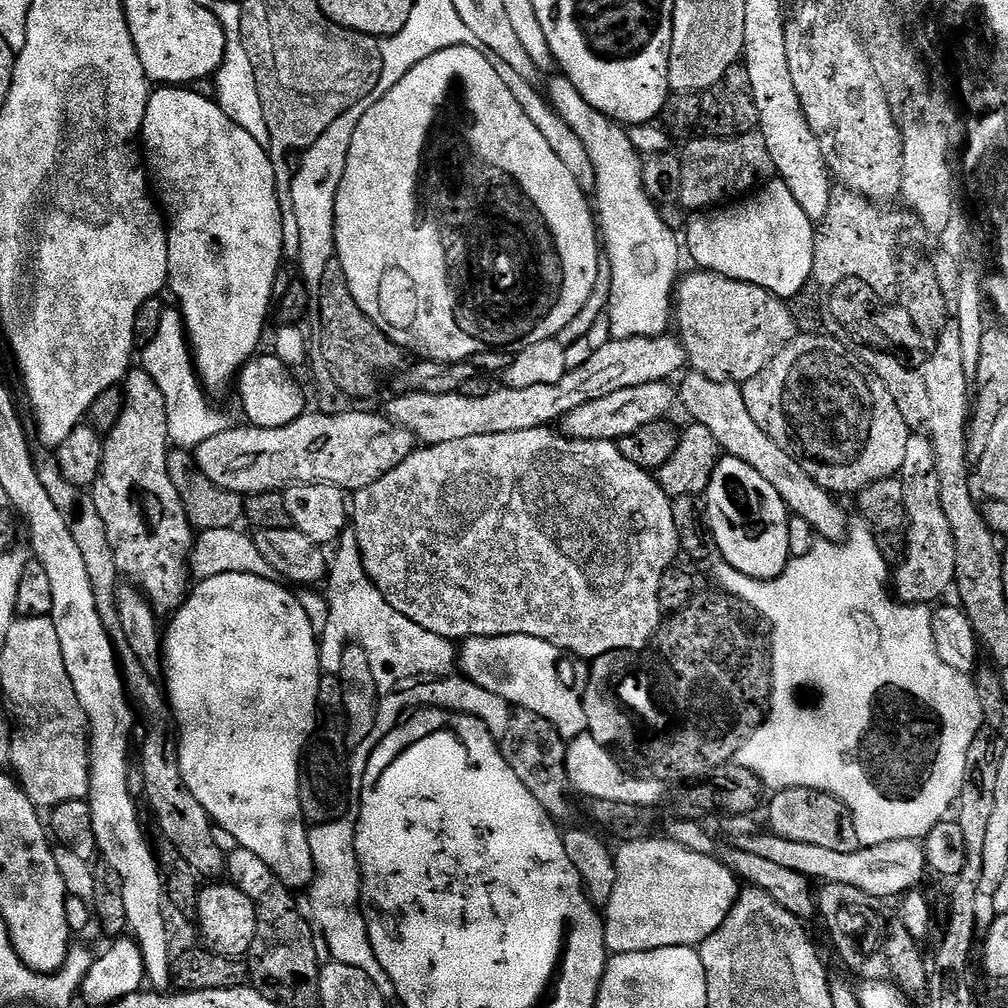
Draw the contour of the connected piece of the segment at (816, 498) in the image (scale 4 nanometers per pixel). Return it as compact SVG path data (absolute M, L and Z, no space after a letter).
M689 371L684 378L680 388L678 384L678 400L681 405L684 403L685 410L692 415L691 419L706 426L706 430L710 430L710 434L718 438L721 449L727 455L746 462L746 466L754 466L754 470L758 470L758 474L762 474L762 478L766 478L766 482L770 482L770 486L778 490L789 513L806 518L821 541L843 541L848 535L850 519L840 509L840 504L836 501L839 499L818 486L818 482L814 482L814 478L810 478L810 474L806 474L806 470L802 470L802 466L798 466L798 462L794 462L794 458L790 458L790 454L786 454L786 450L782 450L782 446L778 446L778 442L774 442L774 438L770 438L766 430L762 430L758 422L754 422L754 418L750 418L743 387L739 384L714 382L701 372Z

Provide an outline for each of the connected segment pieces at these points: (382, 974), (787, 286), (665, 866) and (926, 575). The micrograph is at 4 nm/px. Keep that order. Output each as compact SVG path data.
M345 818L309 827L308 841L314 873L310 885L310 893L312 892L310 916L322 937L323 947L326 952L328 947L328 952L332 955L329 957L335 963L358 966L358 970L374 978L378 987L385 990L391 989L390 974L382 970L374 954L374 946L370 942L370 934L364 921L360 902L360 872L356 866L355 823Z
M773 178L751 194L725 203L711 210L701 210L687 217L686 227L682 232L682 240L686 252L692 255L697 269L706 272L717 272L731 280L750 282L754 286L762 286L768 292L781 298L791 298L812 280L814 266L814 242L816 228L810 218L806 218L806 210L798 206L798 198L790 192L783 180Z
M641 838L639 840L629 840L621 843L619 845L621 847L620 849L615 849L616 881L614 882L614 894L610 894L607 905L602 912L604 918L604 937L606 938L606 946L609 953L634 954L635 952L658 950L659 948L673 948L674 946L696 948L706 938L710 938L710 934L714 934L714 930L718 930L718 926L722 926L726 914L730 914L730 910L734 906L737 896L742 891L741 885L738 883L738 878L715 855L694 854L694 850L686 850L686 846L678 846L673 840L667 838L661 838L661 840L652 839Z
M923 434L911 437L906 446L906 462L900 467L898 479L902 486L904 509L908 515L908 530L904 541L904 554L900 564L894 568L894 592L903 603L931 605L932 600L939 601L946 590L956 578L956 547L954 534L950 524L946 522L946 510L942 510L940 501L940 480L936 477L936 455L932 449L932 441Z

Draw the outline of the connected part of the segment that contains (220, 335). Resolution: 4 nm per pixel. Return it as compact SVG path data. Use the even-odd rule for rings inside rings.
M160 86L149 95L142 133L142 160L150 173L151 187L155 189L158 196L158 191L160 191L159 199L162 201L163 211L166 213L168 230L167 287L170 292L172 288L173 294L180 299L178 308L182 313L182 324L186 329L187 339L190 341L190 351L194 357L196 371L199 373L199 378L205 389L224 388L231 380L233 383L237 379L240 369L257 355L256 347L260 344L260 335L263 334L264 323L268 320L268 307L273 307L274 304L272 299L274 276L282 267L284 260L281 214L278 206L278 190L276 189L276 165L272 163L269 149L263 144L254 142L254 138L250 138L250 134L246 134L246 130L242 130L242 126L238 126L222 111L215 99L202 98L202 94L194 94L191 87L188 86Z

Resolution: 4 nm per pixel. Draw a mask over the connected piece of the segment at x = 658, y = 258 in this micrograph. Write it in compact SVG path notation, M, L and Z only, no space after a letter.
M563 74L551 77L552 81L546 88L546 96L553 108L582 138L582 146L586 146L586 154L590 154L590 163L594 166L596 175L596 190L594 193L594 212L598 217L598 232L602 237L603 247L611 262L612 268L612 290L608 315L610 316L610 328L613 339L621 340L630 337L661 336L667 333L668 324L672 320L672 307L674 304L674 291L678 283L676 271L680 268L680 252L682 256L682 244L677 233L660 217L660 208L655 200L649 196L644 188L642 180L642 156L634 146L631 145L628 132L625 127L611 120L606 114L594 110L582 94Z

